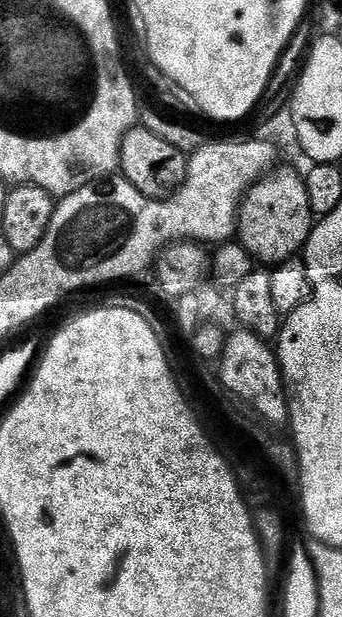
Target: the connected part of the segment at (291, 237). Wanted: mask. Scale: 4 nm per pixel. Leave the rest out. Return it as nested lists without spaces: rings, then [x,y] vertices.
[[[272,170],[258,179],[247,190],[239,205],[238,242],[243,244],[252,260],[259,262],[260,259],[263,265],[274,265],[296,258],[306,248],[313,226],[306,178],[295,171],[279,170]]]

